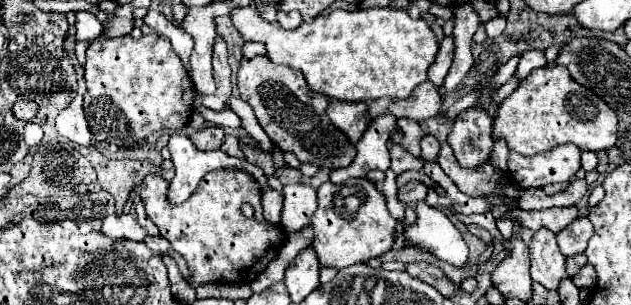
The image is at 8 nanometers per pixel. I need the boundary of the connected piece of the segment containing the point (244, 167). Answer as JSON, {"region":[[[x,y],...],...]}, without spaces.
{"region":[[[180,134],[170,136],[170,140],[168,140],[168,152],[170,152],[170,156],[172,156],[174,170],[176,170],[176,176],[172,178],[170,188],[168,188],[168,194],[166,194],[172,204],[182,204],[184,200],[188,200],[190,194],[198,188],[198,182],[202,180],[202,176],[204,176],[206,172],[218,170],[218,168],[242,170],[242,172],[250,174],[254,180],[258,180],[258,184],[260,184],[262,190],[268,190],[268,178],[266,178],[266,174],[264,174],[264,170],[262,170],[260,166],[256,166],[256,164],[252,164],[252,162],[248,162],[248,160],[244,160],[244,158],[228,156],[228,154],[224,154],[222,150],[198,150],[188,136],[180,136]]]}

